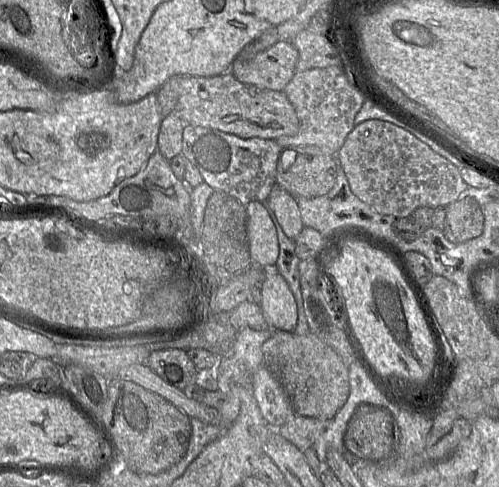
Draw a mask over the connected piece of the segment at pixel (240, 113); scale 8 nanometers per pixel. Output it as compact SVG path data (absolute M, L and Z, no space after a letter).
M229 71L212 77L182 77L174 112L185 124L218 130L240 138L275 140L281 136L295 135L299 129L295 109L283 91L242 84Z

